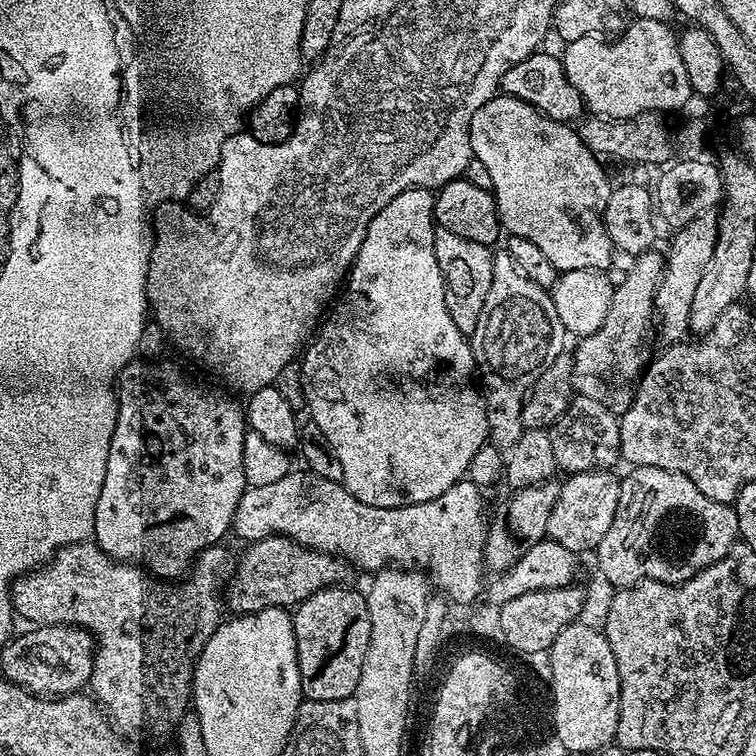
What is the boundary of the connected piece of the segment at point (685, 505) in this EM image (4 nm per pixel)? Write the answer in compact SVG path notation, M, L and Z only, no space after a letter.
M632 466L627 471L628 473L623 473L620 482L620 497L618 498L618 510L614 522L610 522L610 530L606 530L606 538L602 538L602 542L594 550L594 557L596 556L597 562L600 563L598 572L605 575L615 589L628 588L632 584L641 584L644 580L681 584L694 578L694 574L698 574L706 566L714 566L714 562L722 559L738 542L740 531L738 530L735 507L732 504L714 502L714 498L706 498L706 494L702 494L702 490L698 490L698 486L694 486L694 482L690 482L690 478L686 478L686 474L674 470L662 470L658 466L642 466L641 468Z

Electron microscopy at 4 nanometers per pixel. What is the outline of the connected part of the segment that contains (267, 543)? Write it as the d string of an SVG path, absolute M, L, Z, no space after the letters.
M267 536L251 541L245 548L248 549L238 556L222 592L223 603L232 614L251 614L267 608L291 609L318 590L345 583L350 571L339 557L307 548L289 536Z

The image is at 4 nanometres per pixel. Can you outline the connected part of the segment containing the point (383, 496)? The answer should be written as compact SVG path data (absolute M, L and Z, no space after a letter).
M411 188L398 194L372 219L366 230L366 238L362 238L362 246L358 250L356 261L352 263L346 287L343 289L344 297L342 292L334 307L327 313L326 319L319 325L318 335L307 345L302 356L304 398L306 409L308 408L309 414L312 415L309 416L311 423L316 424L318 430L326 434L330 446L334 446L334 454L338 454L338 462L342 462L344 488L354 498L358 498L358 502L366 502L366 506L401 508L438 498L443 492L450 490L450 486L465 479L474 454L490 440L488 411L484 408L478 388L476 392L475 386L472 385L472 376L474 380L477 366L476 360L472 357L469 337L464 336L462 330L458 330L458 326L454 326L454 318L450 318L450 310L446 310L444 279L438 266L438 258L434 254L434 234L438 227L434 214L435 205L435 195L429 189Z

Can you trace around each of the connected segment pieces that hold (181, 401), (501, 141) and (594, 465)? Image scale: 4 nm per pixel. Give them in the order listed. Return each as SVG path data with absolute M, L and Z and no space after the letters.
M137 358L127 364L118 377L120 384L120 408L115 409L116 425L112 427L112 441L108 447L106 478L102 478L102 494L98 494L98 506L94 510L94 530L92 536L100 549L116 560L135 562L143 566L153 577L164 582L176 582L191 569L195 559L204 551L221 543L224 535L232 532L232 519L238 510L248 479L244 473L244 433L246 431L246 412L228 396L215 396L204 388L199 388L186 373L172 364L149 362Z
M497 94L492 97L490 102L486 102L486 106L482 106L474 114L474 118L468 127L468 137L470 138L473 157L478 162L482 162L482 166L486 166L486 170L490 170L490 178L494 178L491 193L496 197L496 209L505 233L530 238L530 242L534 242L534 246L538 246L538 250L542 250L542 254L546 254L546 258L550 258L550 262L556 268L557 273L569 272L570 270L586 270L587 268L599 272L611 269L613 247L610 242L610 234L606 234L604 215L606 214L606 202L610 198L613 185L608 184L608 176L604 173L603 166L600 165L603 164L601 157L584 145L579 131L571 123L550 118L546 113L539 112L534 106L530 106L513 96Z
M577 393L566 410L547 431L554 460L568 474L609 471L620 460L620 422L617 413L610 411L597 399Z

